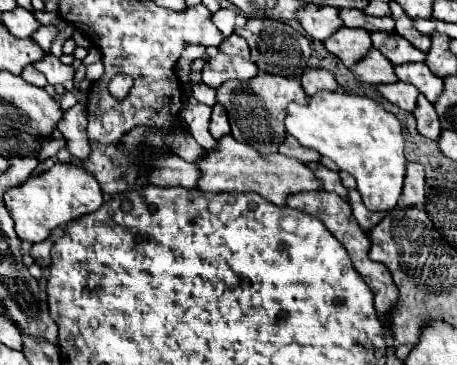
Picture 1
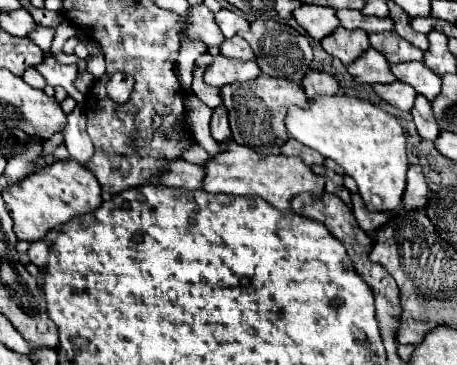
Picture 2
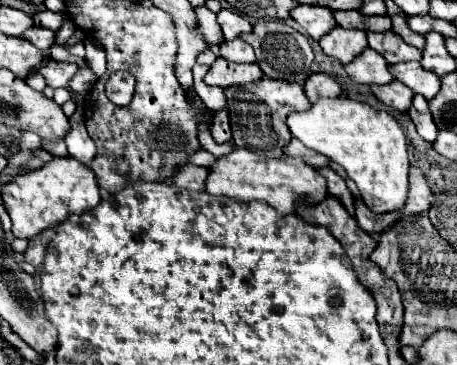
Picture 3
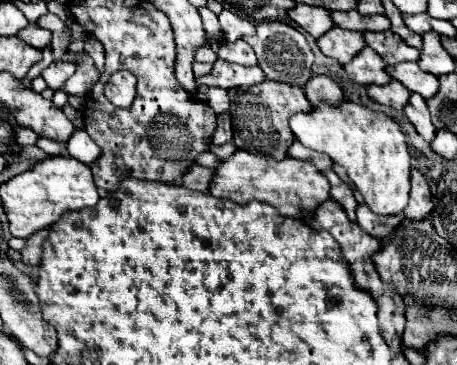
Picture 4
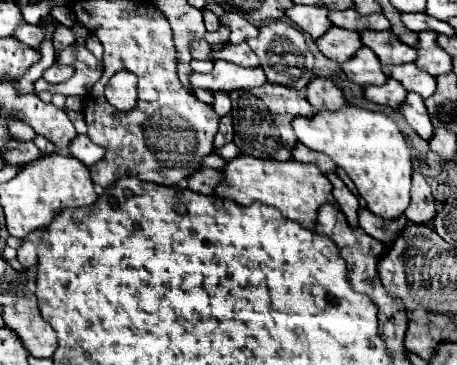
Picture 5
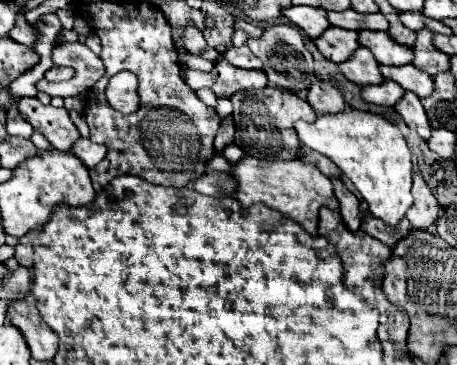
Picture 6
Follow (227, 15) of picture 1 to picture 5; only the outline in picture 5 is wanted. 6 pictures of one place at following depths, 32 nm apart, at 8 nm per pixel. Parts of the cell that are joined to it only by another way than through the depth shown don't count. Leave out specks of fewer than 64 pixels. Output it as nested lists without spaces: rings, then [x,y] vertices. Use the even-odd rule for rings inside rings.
[[[224,12],[224,24],[228,24],[232,44],[244,42],[248,36],[258,34],[258,28],[254,24],[250,24],[246,18],[242,18],[240,14],[234,14],[234,12]]]

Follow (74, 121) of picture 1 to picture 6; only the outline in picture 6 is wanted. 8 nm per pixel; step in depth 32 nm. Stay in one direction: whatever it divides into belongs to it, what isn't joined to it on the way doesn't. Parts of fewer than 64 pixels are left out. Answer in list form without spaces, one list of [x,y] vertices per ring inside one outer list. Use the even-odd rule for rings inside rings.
[[[80,138],[76,140],[76,144],[70,148],[70,152],[80,158],[88,168],[96,166],[104,156],[106,156],[106,148],[102,144],[94,144],[90,138]]]

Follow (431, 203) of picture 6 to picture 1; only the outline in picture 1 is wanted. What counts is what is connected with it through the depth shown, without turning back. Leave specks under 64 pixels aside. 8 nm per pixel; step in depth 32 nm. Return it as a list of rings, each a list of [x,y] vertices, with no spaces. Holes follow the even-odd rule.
[[[408,162],[404,188],[402,188],[402,196],[400,196],[398,204],[400,206],[412,206],[412,204],[424,204],[424,200],[426,200],[424,168],[420,162]]]

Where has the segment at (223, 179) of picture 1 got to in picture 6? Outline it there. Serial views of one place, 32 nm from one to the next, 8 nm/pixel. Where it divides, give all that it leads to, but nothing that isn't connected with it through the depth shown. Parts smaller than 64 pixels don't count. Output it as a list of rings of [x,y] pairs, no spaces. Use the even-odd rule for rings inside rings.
[[[244,156],[242,160],[234,162],[230,168],[230,176],[236,180],[236,188],[230,194],[234,200],[244,204],[248,208],[250,204],[262,202],[284,216],[296,220],[302,224],[310,234],[318,234],[318,210],[322,206],[328,206],[332,210],[338,210],[338,200],[334,198],[332,192],[332,182],[328,176],[324,176],[314,164],[306,164],[300,160],[258,160],[252,156]]]

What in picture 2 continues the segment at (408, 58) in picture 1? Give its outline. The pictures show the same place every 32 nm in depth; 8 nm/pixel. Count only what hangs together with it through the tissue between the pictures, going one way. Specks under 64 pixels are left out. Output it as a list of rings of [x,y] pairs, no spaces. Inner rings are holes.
[[[370,34],[370,46],[384,54],[390,64],[410,62],[410,60],[424,60],[424,52],[408,44],[404,38],[396,34]]]

